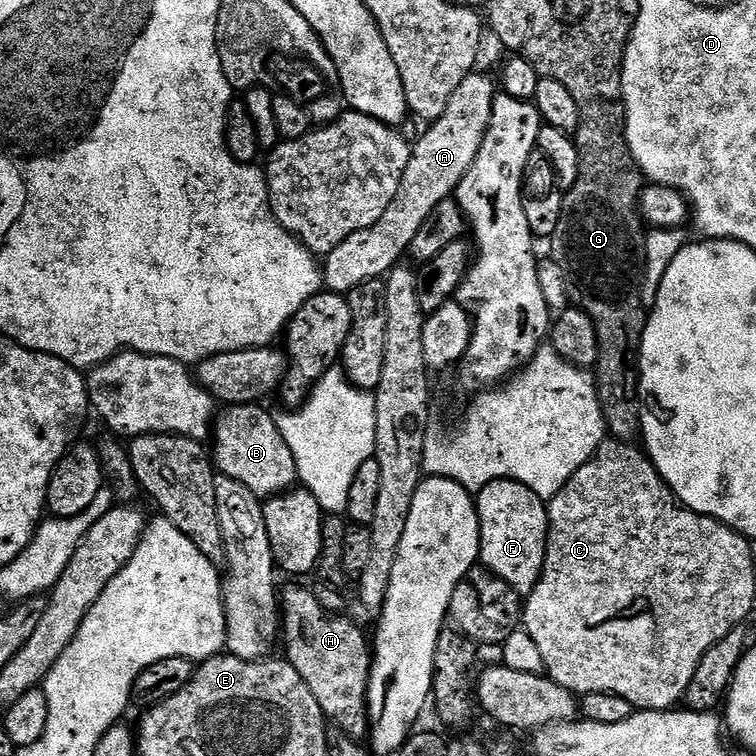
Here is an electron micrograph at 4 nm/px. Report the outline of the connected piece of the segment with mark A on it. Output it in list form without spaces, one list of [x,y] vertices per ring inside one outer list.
[[[480,70],[469,72],[468,77],[454,90],[442,118],[431,121],[428,128],[420,136],[420,141],[412,144],[412,157],[406,166],[406,174],[402,174],[402,182],[398,186],[398,194],[394,194],[394,202],[386,206],[386,214],[374,222],[366,230],[358,230],[358,234],[350,234],[346,242],[342,242],[333,252],[329,252],[322,264],[322,284],[327,291],[347,294],[354,286],[371,284],[387,277],[388,273],[405,259],[410,242],[414,242],[414,234],[418,234],[418,226],[430,218],[430,210],[438,206],[438,202],[449,199],[455,193],[462,178],[474,166],[474,158],[478,158],[478,150],[488,132],[492,107],[498,95],[498,84],[495,79],[483,76]]]

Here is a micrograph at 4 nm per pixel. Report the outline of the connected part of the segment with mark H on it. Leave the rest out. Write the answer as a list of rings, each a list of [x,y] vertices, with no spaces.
[[[292,582],[292,585],[288,589],[283,589],[282,592],[282,626],[284,622],[284,644],[288,647],[286,652],[286,659],[294,666],[294,670],[298,670],[298,674],[302,674],[302,682],[306,682],[306,686],[310,686],[310,691],[314,694],[314,699],[318,702],[318,706],[324,711],[325,717],[329,721],[332,720],[339,731],[345,732],[346,735],[352,737],[356,741],[363,741],[368,735],[368,674],[372,669],[372,653],[370,651],[369,637],[364,637],[364,632],[356,624],[351,624],[347,620],[347,615],[333,614],[327,612],[323,606],[318,602],[315,591],[309,590],[308,592],[304,588],[299,588],[299,583]]]

